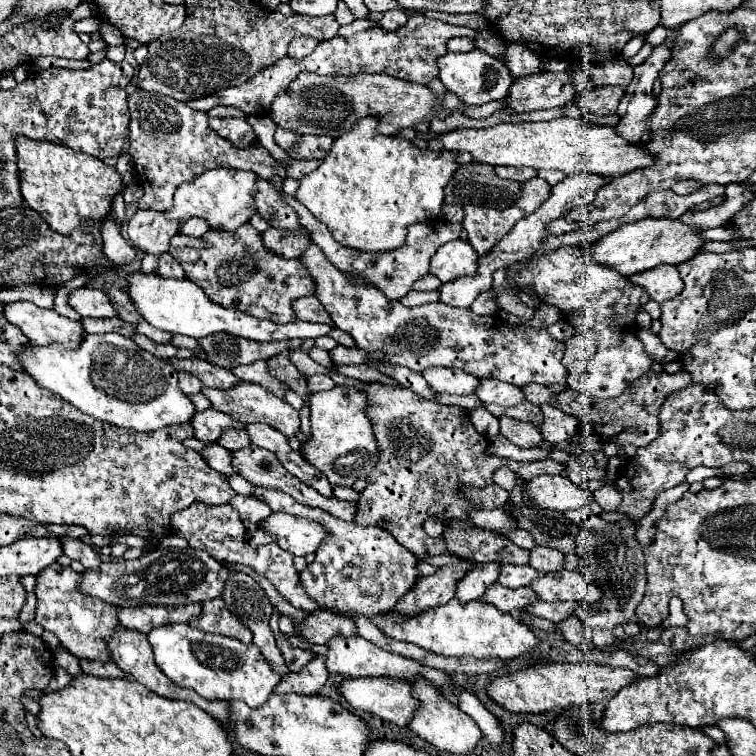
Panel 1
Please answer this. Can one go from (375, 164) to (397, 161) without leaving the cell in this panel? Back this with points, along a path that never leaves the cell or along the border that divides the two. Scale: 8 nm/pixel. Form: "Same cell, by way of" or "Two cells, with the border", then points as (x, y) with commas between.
Same cell, by way of (386, 163)

